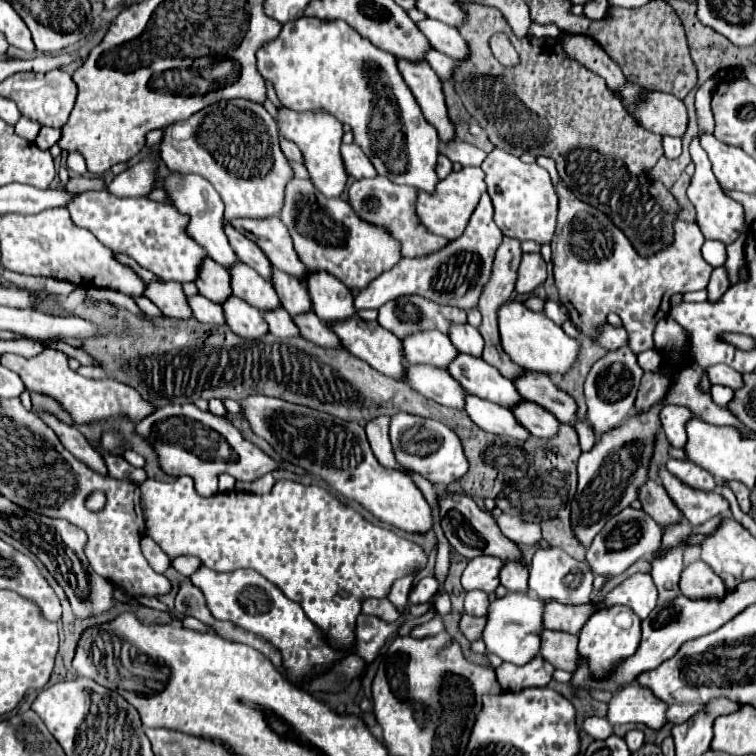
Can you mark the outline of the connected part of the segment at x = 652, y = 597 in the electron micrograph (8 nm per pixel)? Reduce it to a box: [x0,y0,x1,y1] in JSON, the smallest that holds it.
[606,575,658,619]

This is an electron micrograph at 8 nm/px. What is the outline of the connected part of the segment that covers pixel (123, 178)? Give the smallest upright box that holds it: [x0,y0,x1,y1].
[108,157,154,197]

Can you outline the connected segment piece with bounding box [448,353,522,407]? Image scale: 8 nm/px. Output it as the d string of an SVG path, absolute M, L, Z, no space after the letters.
M458 353L448 365L448 373L466 389L466 393L474 393L506 407L522 401L512 381L502 377L498 369L494 369L480 357Z

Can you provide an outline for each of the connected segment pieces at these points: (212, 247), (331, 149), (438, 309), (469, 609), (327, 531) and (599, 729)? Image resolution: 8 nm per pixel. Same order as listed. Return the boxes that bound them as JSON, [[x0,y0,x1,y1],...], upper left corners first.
[[164,173,238,269],[280,107,348,197],[378,295,466,337],[464,591,490,617],[140,477,428,651],[584,717,612,739]]

